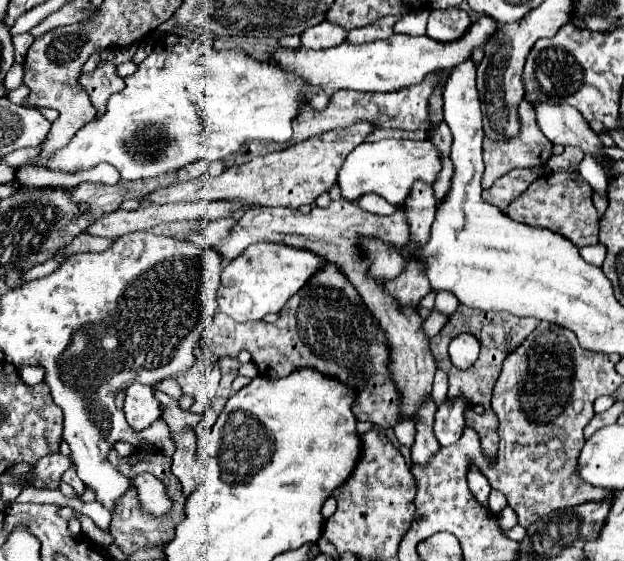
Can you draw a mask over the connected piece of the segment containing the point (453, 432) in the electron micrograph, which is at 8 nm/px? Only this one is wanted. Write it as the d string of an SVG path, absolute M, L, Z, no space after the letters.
M456 396L456 398L446 398L436 412L436 420L434 420L434 436L438 438L440 446L450 446L454 444L464 430L464 414L466 410L474 410L481 414L484 408L481 405L472 404L468 398L464 396Z

